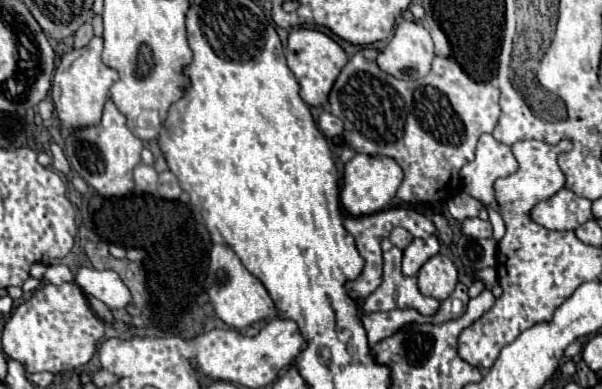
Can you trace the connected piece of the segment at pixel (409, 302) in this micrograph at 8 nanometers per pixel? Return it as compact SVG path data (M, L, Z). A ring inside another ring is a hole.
M393 247L391 251L383 253L383 283L363 301L363 311L393 311L393 309L407 309L413 307L425 315L435 313L439 301L433 297L425 297L417 289L417 279L407 277L401 273L401 259L403 251Z

